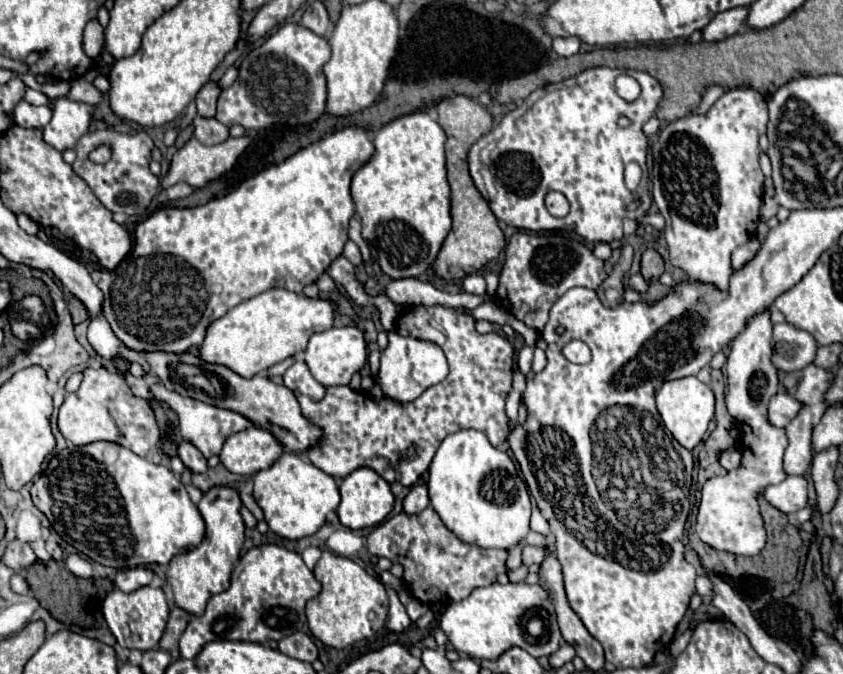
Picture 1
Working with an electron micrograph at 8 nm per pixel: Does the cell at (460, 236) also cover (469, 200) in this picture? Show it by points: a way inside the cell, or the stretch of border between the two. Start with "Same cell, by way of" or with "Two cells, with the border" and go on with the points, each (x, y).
Same cell, by way of (461, 231)

